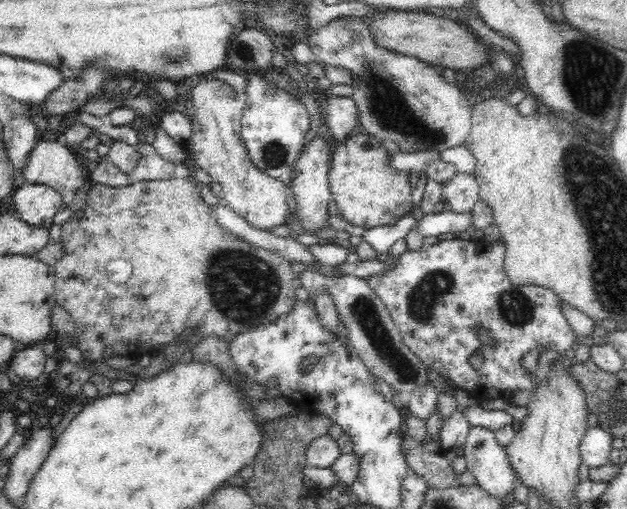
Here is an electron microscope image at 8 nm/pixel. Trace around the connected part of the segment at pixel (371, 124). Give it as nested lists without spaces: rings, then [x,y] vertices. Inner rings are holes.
[[[354,17],[349,20],[337,18],[318,30],[309,30],[304,41],[320,62],[345,68],[353,76],[356,81],[353,99],[358,109],[361,130],[366,134],[391,145],[395,144],[395,148],[400,150],[435,150],[441,153],[462,145],[471,133],[472,108],[459,85],[448,84],[435,66],[416,58],[378,49],[372,41],[372,31],[366,21]]]

